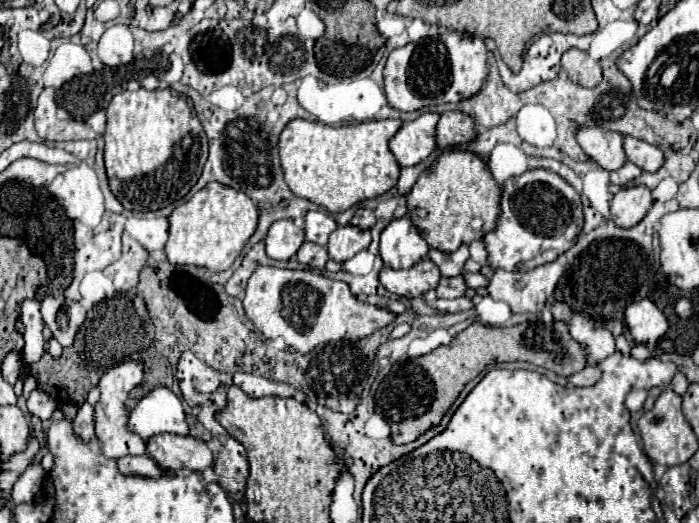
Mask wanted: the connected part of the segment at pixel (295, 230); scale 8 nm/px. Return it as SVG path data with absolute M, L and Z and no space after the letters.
M276 220L264 238L266 254L272 260L290 260L302 246L302 242L304 230L298 228L292 220Z

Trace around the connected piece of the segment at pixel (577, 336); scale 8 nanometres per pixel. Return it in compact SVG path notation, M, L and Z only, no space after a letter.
M584 312L572 316L570 334L574 336L574 340L588 348L588 364L598 364L616 350L614 336L602 326L596 328L594 320Z

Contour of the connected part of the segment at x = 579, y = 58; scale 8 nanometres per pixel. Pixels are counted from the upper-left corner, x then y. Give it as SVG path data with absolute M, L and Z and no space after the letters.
M570 48L562 56L562 70L568 74L568 78L584 88L594 88L602 80L602 68L596 60L588 56L588 52Z

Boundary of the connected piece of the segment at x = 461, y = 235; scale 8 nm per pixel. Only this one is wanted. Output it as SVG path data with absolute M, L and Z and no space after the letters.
M452 150L438 156L430 168L422 172L410 194L406 208L420 236L442 252L454 252L460 244L480 240L496 228L500 216L500 186L494 182L490 168L472 152Z

